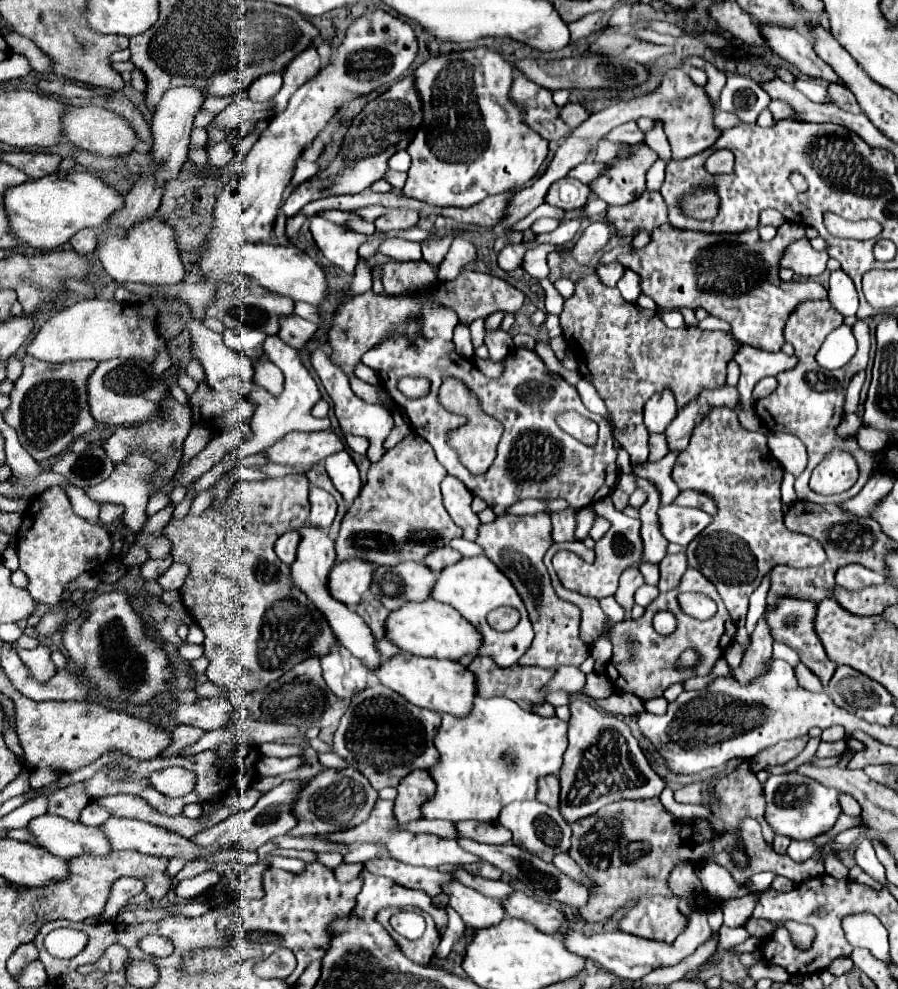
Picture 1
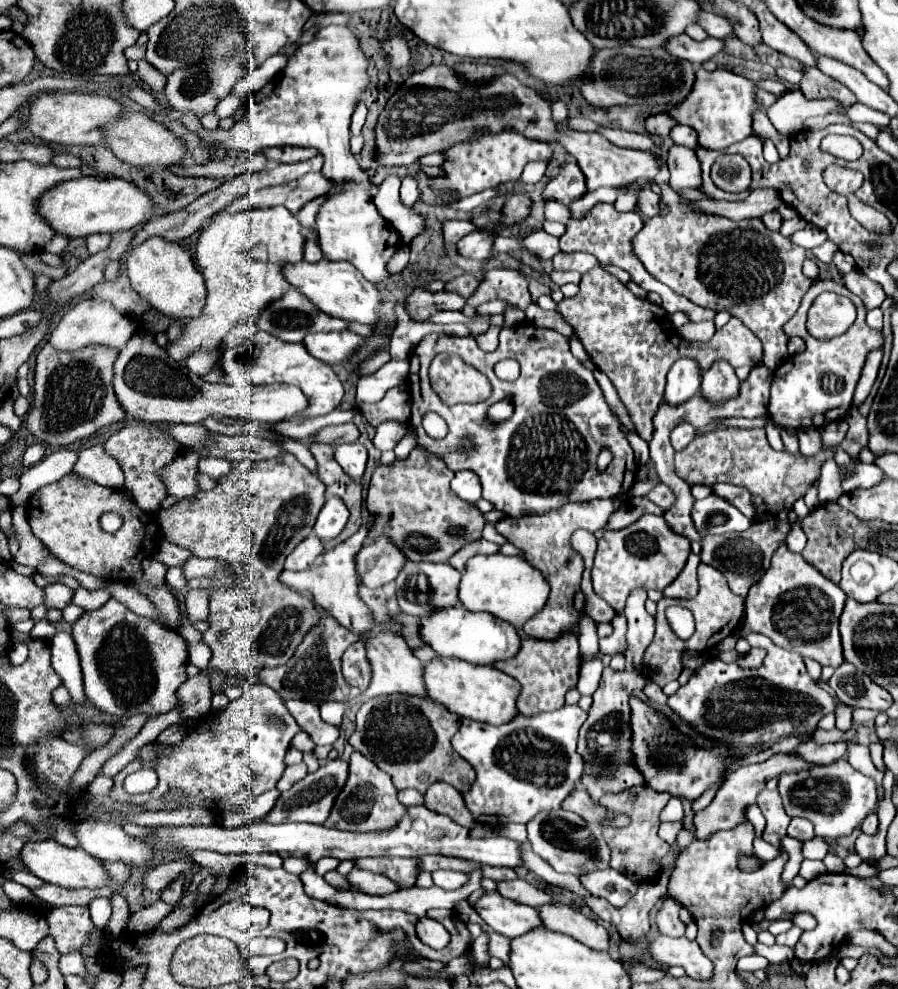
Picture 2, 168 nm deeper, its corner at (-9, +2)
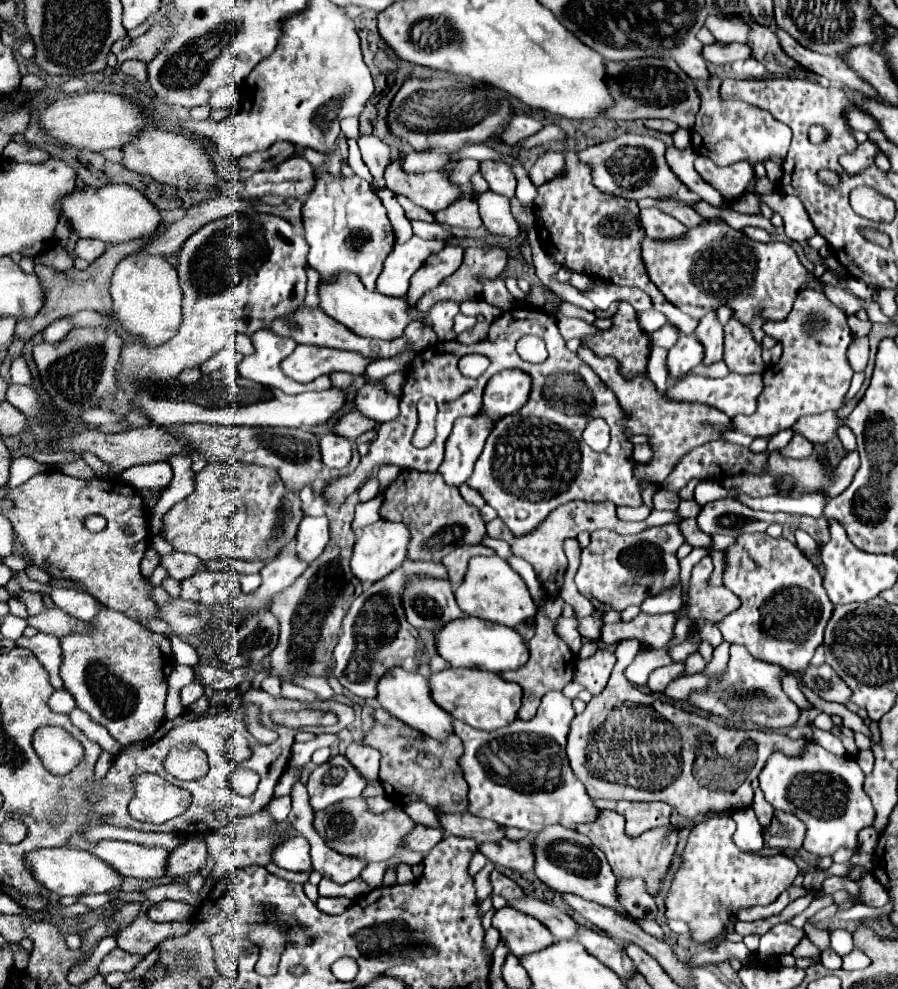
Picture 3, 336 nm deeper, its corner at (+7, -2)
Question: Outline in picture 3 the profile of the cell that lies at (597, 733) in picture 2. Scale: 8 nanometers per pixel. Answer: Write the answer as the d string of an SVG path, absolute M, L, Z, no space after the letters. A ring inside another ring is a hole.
M600 648L596 654L592 654L590 658L584 658L576 664L576 672L574 672L574 680L578 684L582 684L584 688L588 688L592 694L600 692L604 688L604 684L608 682L610 670L614 668L616 656L614 652Z

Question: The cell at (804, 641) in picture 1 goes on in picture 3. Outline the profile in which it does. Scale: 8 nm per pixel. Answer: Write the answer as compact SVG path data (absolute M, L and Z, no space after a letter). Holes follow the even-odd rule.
M740 534L736 542L724 550L724 586L740 596L742 604L736 612L728 614L718 628L730 644L742 644L754 658L760 658L770 664L778 664L788 670L802 672L814 656L816 646L822 642L822 634L828 618L832 616L834 604L830 602L820 572L808 562L808 558L798 550L796 544L786 538L770 538L768 534Z

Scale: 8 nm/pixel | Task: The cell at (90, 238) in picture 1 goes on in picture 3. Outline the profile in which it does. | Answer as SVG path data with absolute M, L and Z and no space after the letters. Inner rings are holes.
M78 240L76 244L76 256L84 258L86 262L94 262L96 258L100 258L106 250L106 244L100 240Z

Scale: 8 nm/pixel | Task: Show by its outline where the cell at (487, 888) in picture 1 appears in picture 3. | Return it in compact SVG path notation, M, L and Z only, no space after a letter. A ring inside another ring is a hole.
M522 898L522 900L516 900L516 902L508 902L512 908L518 908L534 918L538 918L558 940L572 940L578 932L578 924L576 920L558 910L556 906L548 904L548 902L542 902L542 900L534 900L534 898Z

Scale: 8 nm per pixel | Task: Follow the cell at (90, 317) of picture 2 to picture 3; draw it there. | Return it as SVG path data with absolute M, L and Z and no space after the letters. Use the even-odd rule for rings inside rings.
M68 318L54 320L50 326L46 326L46 328L42 330L44 342L58 342L58 340L62 340L70 330L72 330L72 322L70 322Z

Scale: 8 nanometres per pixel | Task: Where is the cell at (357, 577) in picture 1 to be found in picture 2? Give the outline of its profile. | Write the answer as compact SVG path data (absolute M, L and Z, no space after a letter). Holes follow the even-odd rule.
M378 538L376 542L366 542L362 546L362 550L356 554L356 572L360 574L362 584L366 588L380 588L380 586L392 582L398 576L398 572L404 566L404 562L406 562L404 554L390 540Z

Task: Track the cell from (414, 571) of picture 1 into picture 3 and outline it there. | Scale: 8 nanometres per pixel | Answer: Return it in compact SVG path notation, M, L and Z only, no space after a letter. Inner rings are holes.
M414 578L404 590L404 608L414 628L440 632L448 622L462 618L448 580Z

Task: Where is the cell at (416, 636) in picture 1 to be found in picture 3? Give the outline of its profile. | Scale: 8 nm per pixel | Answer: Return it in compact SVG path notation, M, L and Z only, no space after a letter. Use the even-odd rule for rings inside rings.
M464 616L460 620L452 620L452 624L446 624L444 630L436 634L436 646L438 646L440 656L448 660L450 666L480 668L480 670L488 670L496 674L518 670L520 666L528 662L528 646L514 628L486 622L482 618Z

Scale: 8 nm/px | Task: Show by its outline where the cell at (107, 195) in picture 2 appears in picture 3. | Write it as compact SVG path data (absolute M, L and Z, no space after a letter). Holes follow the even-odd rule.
M106 184L102 188L84 188L62 200L62 212L80 238L98 238L106 244L120 244L138 238L150 238L162 224L156 206L126 184Z

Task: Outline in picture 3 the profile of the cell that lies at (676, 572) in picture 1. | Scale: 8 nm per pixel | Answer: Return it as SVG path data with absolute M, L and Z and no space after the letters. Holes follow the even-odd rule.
M676 584L672 592L662 592L642 602L640 612L644 614L666 614L666 612L680 612L682 608L682 584Z

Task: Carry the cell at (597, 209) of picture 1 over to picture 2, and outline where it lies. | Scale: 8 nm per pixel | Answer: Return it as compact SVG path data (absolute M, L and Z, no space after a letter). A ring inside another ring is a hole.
M621 195L616 199L614 206L619 212L633 211L636 210L636 200L633 195Z

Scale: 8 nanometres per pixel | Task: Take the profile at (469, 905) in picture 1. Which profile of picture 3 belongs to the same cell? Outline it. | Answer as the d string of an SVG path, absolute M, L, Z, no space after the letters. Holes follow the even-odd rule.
M510 906L494 914L494 926L500 930L510 952L516 956L540 952L554 944L550 930L540 920Z

